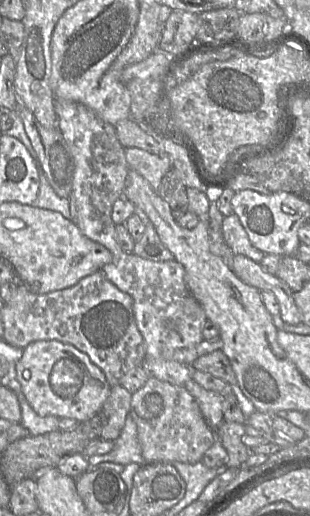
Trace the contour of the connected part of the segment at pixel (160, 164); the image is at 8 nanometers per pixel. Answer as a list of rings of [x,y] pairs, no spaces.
[[[130,147],[125,148],[125,156],[128,168],[139,173],[158,192],[163,176],[172,168],[169,155],[165,152],[153,154],[136,147]]]

